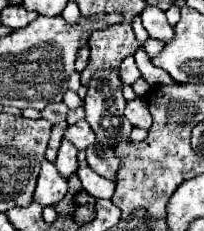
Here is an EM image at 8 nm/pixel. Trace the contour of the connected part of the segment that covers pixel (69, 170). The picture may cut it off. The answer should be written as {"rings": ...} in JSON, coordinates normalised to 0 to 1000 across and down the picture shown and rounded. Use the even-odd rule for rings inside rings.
{"rings":[[[304,606],[304,632],[284,649],[284,693],[265,701],[284,745],[304,753],[304,771],[343,771],[353,753],[373,753],[382,736],[382,693],[373,693],[373,641],[343,632],[333,606]]]}

